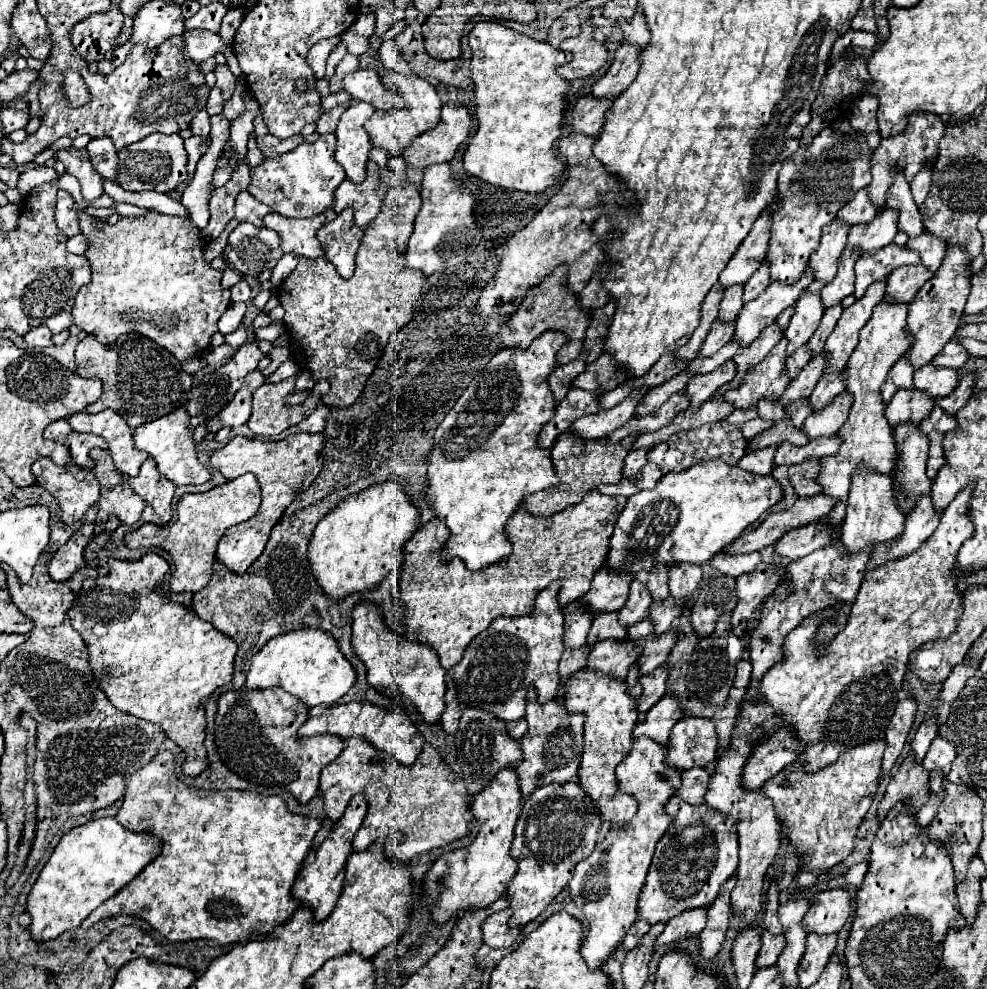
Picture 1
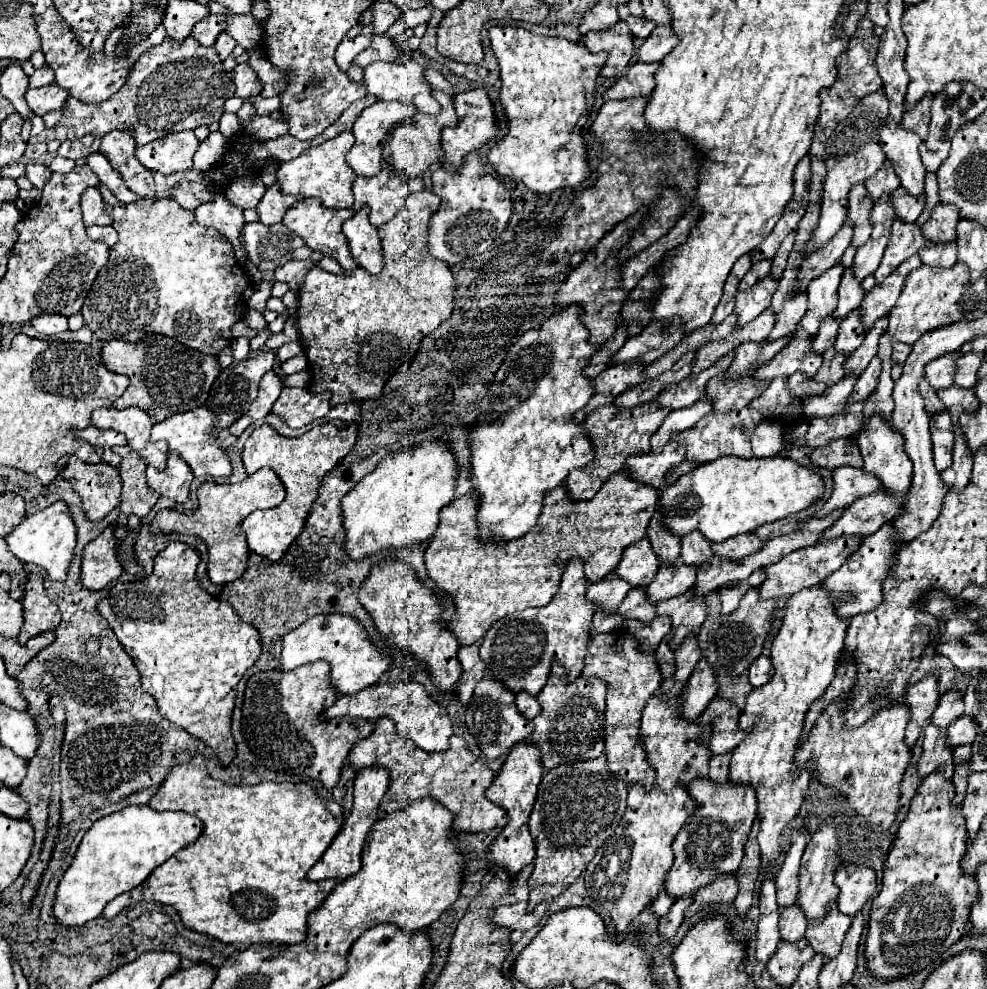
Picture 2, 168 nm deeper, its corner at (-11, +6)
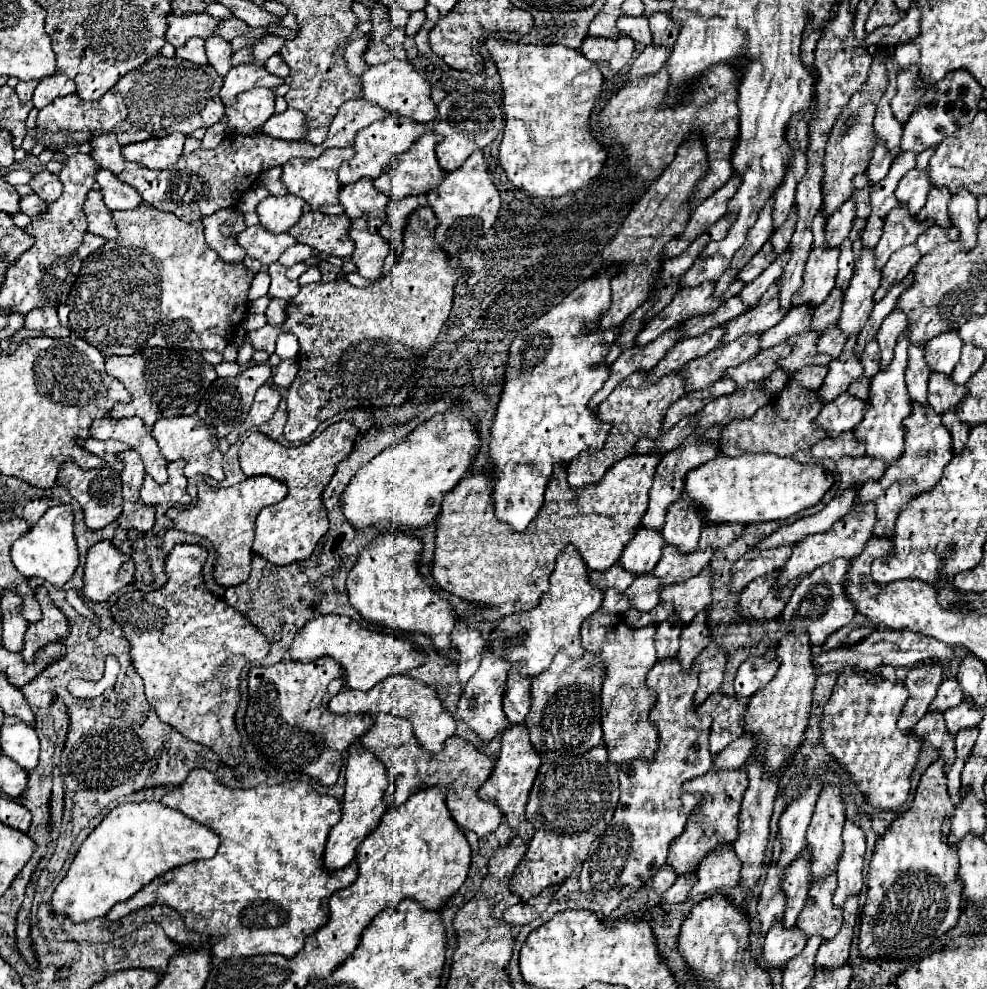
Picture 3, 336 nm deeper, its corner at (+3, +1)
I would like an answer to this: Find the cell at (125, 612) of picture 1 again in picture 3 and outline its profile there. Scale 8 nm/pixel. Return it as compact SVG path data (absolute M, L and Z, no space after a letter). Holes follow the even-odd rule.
M176 545L166 559L168 583L154 593L130 593L112 605L114 621L122 623L126 637L132 645L132 663L138 675L144 679L146 699L156 709L158 717L178 729L190 741L216 751L226 765L238 765L240 757L240 733L234 717L240 703L240 671L250 661L260 661L270 651L266 635L252 625L240 611L222 603L220 597L210 593L204 585L202 567L208 559L208 551L200 545Z

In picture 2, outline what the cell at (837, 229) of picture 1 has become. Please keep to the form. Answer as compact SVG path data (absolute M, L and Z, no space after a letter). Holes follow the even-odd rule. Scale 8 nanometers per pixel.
M856 184L850 190L850 196L848 196L848 214L846 214L846 218L854 224L852 244L856 248L860 248L870 238L870 230L872 230L872 226L870 226L870 210L872 210L872 202L868 202L864 184Z

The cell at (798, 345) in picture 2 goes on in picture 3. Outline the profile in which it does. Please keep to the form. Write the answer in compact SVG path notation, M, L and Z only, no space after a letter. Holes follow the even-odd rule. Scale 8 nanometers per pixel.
M816 331L796 335L794 337L794 351L786 359L780 359L780 367L790 369L790 371L798 371L806 365L828 365L832 361L832 357L826 353L818 353L816 345L818 345Z

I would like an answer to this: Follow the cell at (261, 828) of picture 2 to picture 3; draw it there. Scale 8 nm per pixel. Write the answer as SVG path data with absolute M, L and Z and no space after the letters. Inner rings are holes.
M194 769L178 789L162 797L162 803L182 811L202 825L212 827L220 835L218 853L212 859L194 861L168 871L154 883L140 889L132 899L114 905L106 919L118 921L152 903L168 905L182 915L188 929L200 931L208 937L220 937L212 947L212 955L218 959L252 957L262 953L294 957L304 947L304 939L322 927L322 923L328 923L328 899L332 893L350 887L358 879L356 861L352 861L352 865L346 869L324 869L326 839L336 821L340 821L342 807L338 799L316 793L306 781L288 781L272 787L258 785L252 789L230 789L222 785L210 771Z

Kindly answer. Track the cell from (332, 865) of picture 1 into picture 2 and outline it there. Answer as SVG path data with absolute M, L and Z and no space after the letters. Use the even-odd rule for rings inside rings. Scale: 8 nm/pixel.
M364 768L362 774L356 776L354 806L350 810L350 816L344 820L340 832L336 834L336 838L332 840L328 850L322 854L322 858L310 868L310 872L308 872L310 882L318 882L318 880L326 880L326 878L346 880L360 870L360 852L362 852L362 846L364 846L364 840L366 840L370 828L378 820L378 804L380 804L384 792L388 790L388 782L390 782L390 776L384 768Z

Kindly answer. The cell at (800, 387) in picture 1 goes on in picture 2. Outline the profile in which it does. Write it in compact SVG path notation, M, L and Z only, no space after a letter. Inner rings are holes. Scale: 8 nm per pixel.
M854 310L840 324L840 330L838 330L838 336L836 336L836 342L834 342L834 350L838 354L854 352L862 344L864 334L866 334L866 330L864 330L864 326L860 326L860 312Z

